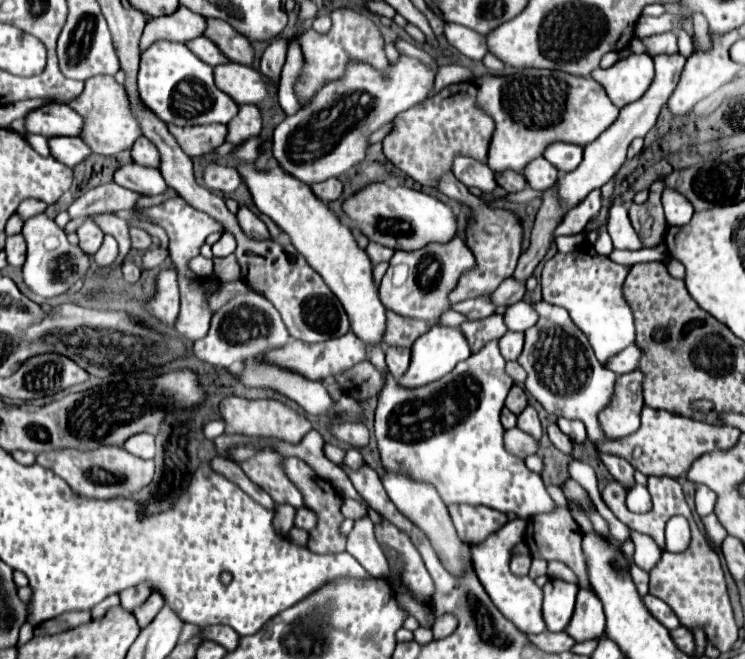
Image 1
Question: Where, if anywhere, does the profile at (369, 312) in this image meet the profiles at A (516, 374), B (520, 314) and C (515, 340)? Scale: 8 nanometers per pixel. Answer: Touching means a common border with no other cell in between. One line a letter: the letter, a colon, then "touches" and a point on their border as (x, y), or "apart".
A: apart
B: apart
C: apart

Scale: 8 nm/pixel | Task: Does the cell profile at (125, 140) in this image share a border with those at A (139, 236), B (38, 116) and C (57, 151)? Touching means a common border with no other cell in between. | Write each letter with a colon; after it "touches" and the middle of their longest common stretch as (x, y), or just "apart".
A: apart
B: touches (79, 115)
C: touches (85, 143)

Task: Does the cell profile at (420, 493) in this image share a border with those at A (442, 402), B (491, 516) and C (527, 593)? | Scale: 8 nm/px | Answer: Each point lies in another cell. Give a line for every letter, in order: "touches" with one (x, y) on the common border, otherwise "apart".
A: touches (420, 482)
B: touches (455, 528)
C: touches (472, 559)

